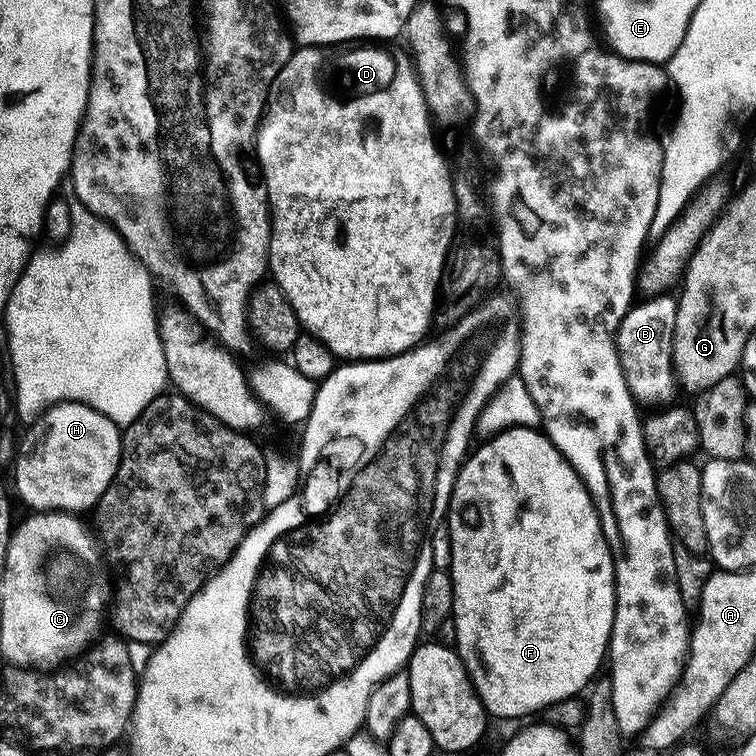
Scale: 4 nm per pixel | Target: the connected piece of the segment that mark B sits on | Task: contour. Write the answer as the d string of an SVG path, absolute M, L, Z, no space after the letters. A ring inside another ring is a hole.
M672 295L656 296L645 304L637 303L628 309L616 333L616 347L619 350L626 386L630 390L632 399L641 405L658 406L672 402L675 401L672 399L675 398L676 392L678 393L676 370L672 366L676 301L677 297Z

